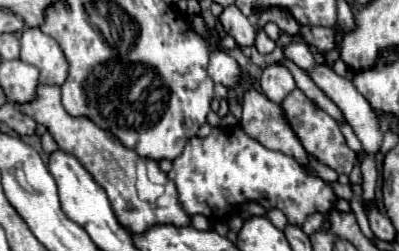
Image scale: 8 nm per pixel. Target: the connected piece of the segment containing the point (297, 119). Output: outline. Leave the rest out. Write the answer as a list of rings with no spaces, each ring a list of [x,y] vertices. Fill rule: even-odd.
[[[293,89],[281,103],[285,115],[287,115],[287,121],[291,125],[291,129],[295,131],[295,135],[299,137],[301,145],[305,147],[305,151],[309,155],[315,155],[321,163],[329,165],[331,169],[335,169],[337,173],[345,173],[349,175],[353,165],[359,161],[359,155],[355,151],[351,151],[345,143],[345,137],[337,125],[337,121],[333,117],[329,117],[323,109],[319,109],[313,101],[309,101],[299,89]]]

